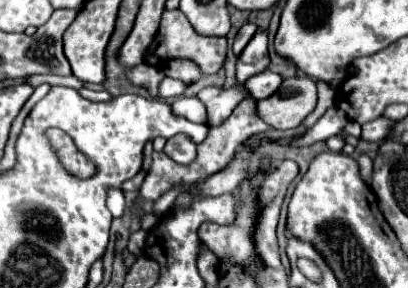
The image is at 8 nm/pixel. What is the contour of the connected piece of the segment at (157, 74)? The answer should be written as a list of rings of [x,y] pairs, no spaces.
[[[145,63],[133,67],[127,71],[127,77],[131,79],[133,85],[139,85],[139,87],[145,87],[151,97],[157,97],[157,91],[159,91],[159,83],[163,81],[165,73],[161,69],[155,69],[155,67],[149,67]]]

